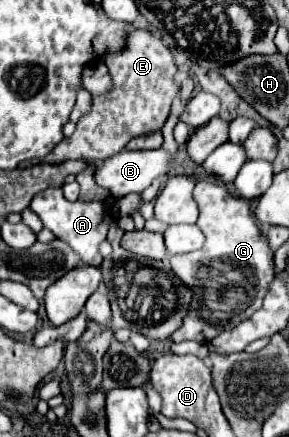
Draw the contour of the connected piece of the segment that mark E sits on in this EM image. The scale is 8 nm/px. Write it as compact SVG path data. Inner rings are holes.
M131 29L123 49L105 55L103 63L109 69L113 87L103 95L91 97L91 109L79 117L75 133L63 139L41 161L63 163L69 159L83 159L87 163L97 163L123 151L133 137L159 131L167 121L171 103L179 95L179 85L175 83L177 65L173 61L173 51L161 39L155 39L149 29Z

